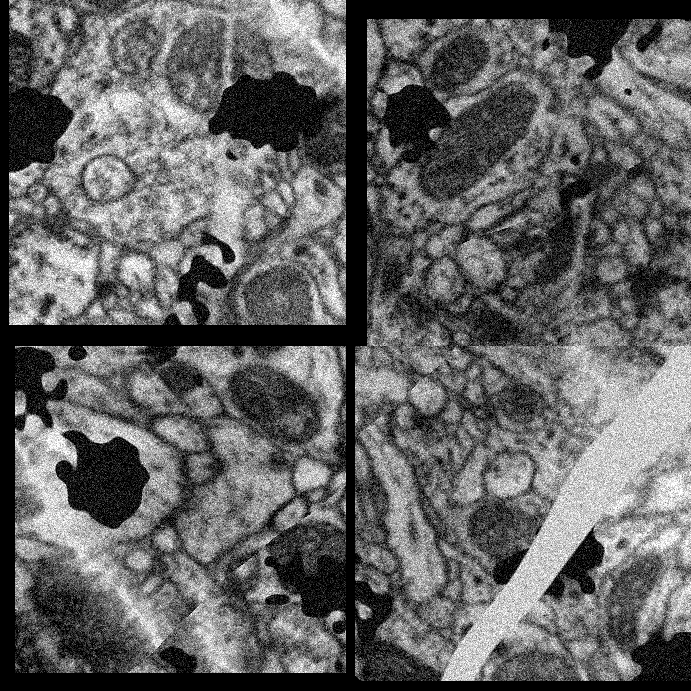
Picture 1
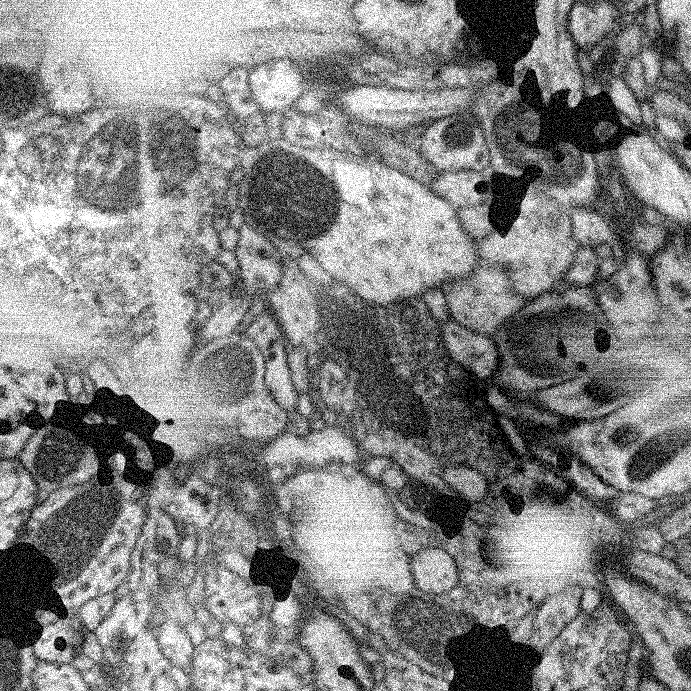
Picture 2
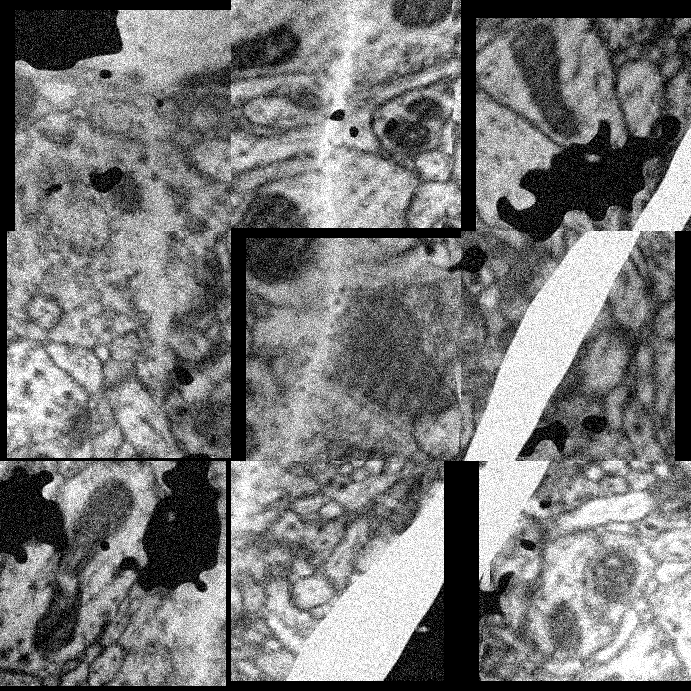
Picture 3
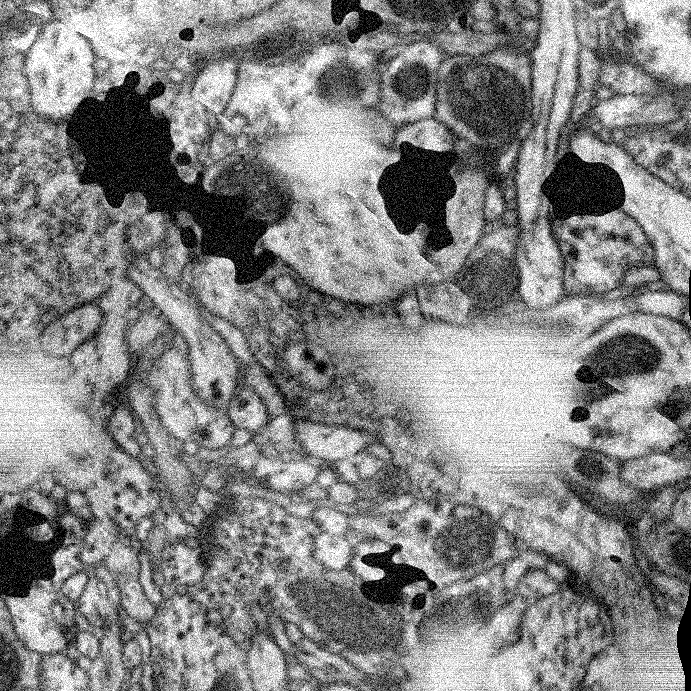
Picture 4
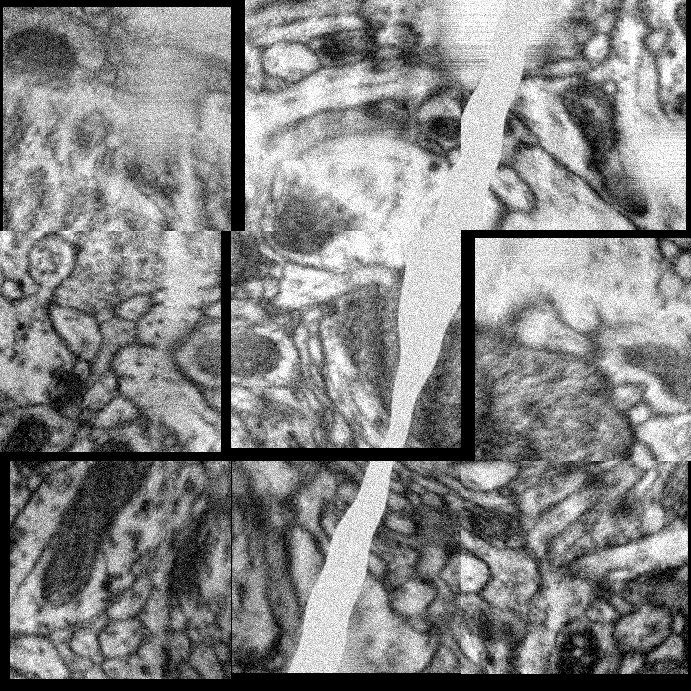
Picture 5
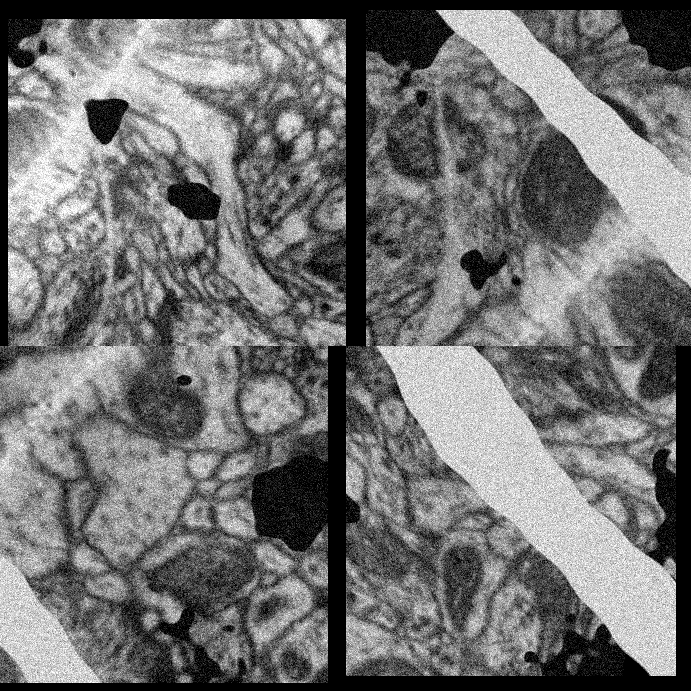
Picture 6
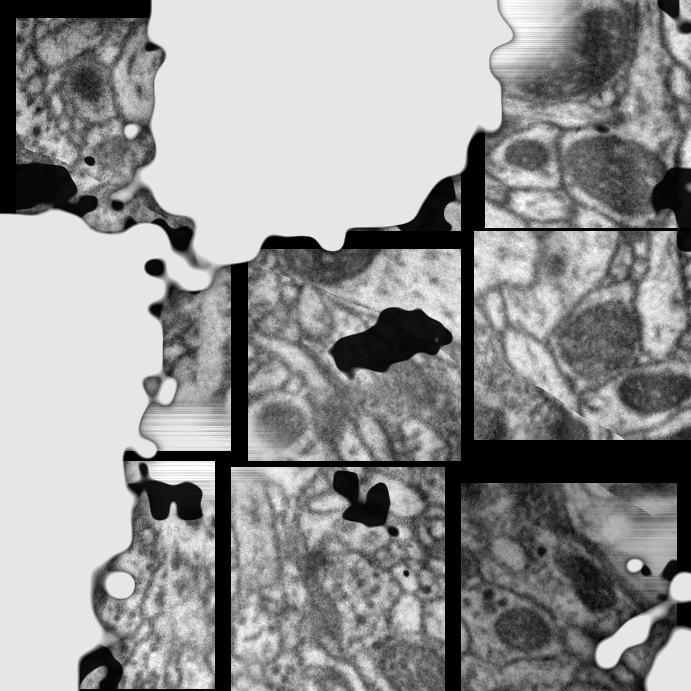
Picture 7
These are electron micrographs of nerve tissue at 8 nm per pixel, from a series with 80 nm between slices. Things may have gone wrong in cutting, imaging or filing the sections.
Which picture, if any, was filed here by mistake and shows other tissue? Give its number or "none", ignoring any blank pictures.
none

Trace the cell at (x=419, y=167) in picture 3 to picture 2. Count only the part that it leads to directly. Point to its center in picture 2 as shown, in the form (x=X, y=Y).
(x=463, y=190)

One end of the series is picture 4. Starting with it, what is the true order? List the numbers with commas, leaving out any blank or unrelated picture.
4, 7, 2, 1, 6, 5, 3

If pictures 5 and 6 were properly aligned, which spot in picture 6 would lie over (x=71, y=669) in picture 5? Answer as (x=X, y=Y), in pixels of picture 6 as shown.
(x=35, y=271)

